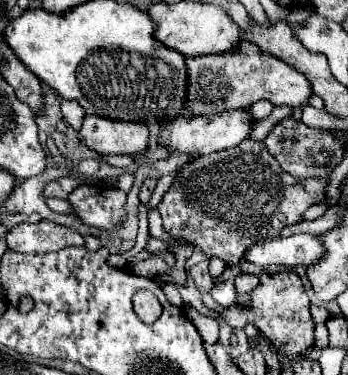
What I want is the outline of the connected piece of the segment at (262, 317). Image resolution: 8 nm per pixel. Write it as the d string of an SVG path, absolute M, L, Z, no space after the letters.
M261 272L259 284L253 290L253 306L251 308L221 308L210 294L202 295L202 301L208 308L217 310L223 320L231 328L243 328L245 324L255 324L259 332L273 344L275 352L281 356L303 356L307 348L313 346L313 320L309 314L309 298L303 288L301 278L295 272Z

